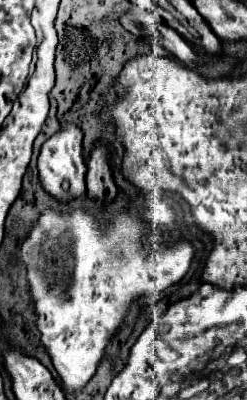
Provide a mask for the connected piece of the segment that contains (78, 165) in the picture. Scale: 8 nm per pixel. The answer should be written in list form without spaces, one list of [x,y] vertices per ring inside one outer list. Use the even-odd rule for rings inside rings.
[[[65,125],[59,133],[49,137],[41,147],[41,155],[39,155],[39,163],[37,163],[39,181],[41,181],[43,189],[51,197],[55,197],[59,203],[73,201],[85,193],[87,165],[83,161],[81,139],[83,139],[83,133],[77,129],[77,125]]]

